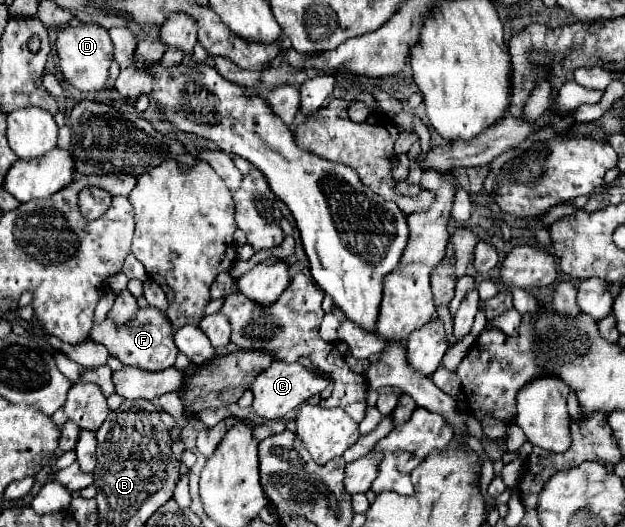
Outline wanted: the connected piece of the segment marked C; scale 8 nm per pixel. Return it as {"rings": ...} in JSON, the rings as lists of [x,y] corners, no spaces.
{"rings":[[[273,360],[271,366],[267,370],[263,370],[249,386],[249,390],[253,392],[255,400],[253,400],[253,410],[265,418],[265,420],[281,420],[285,418],[289,412],[293,412],[297,406],[301,406],[303,402],[307,402],[309,398],[321,394],[321,390],[325,390],[325,386],[329,384],[329,380],[315,370],[309,370],[305,366],[301,366],[299,362],[295,364],[285,364],[279,360]]]}

